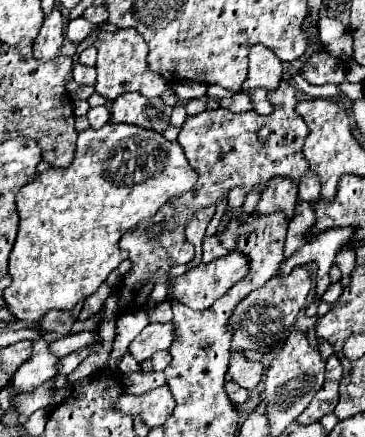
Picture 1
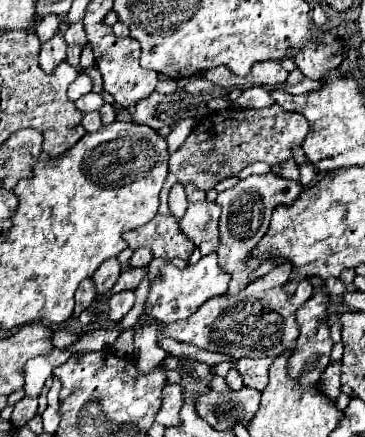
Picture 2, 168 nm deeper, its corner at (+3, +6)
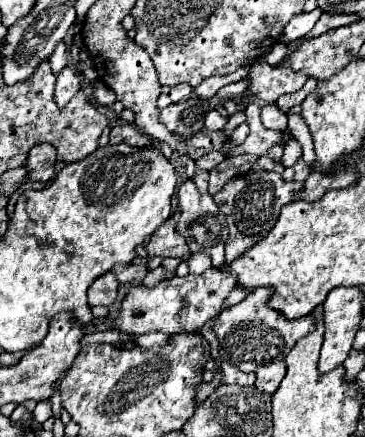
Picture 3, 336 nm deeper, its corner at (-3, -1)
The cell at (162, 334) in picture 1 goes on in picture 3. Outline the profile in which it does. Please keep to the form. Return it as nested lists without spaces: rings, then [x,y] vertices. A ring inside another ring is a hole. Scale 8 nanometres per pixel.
[[[259,287],[259,291],[251,291],[245,301],[223,309],[211,327],[219,339],[221,359],[229,361],[239,371],[249,373],[261,365],[283,361],[299,339],[315,331],[315,313],[299,319],[283,319],[279,311],[271,311],[271,307],[267,307],[267,299],[271,299],[271,291],[267,291],[267,287]]]

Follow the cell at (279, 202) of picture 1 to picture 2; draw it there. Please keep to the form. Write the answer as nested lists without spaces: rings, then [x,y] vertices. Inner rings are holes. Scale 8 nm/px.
[[[289,158],[289,160],[285,160],[285,162],[277,164],[277,166],[273,166],[271,170],[275,170],[279,176],[285,176],[285,178],[291,178],[291,180],[299,180],[299,166],[295,164],[293,158]]]

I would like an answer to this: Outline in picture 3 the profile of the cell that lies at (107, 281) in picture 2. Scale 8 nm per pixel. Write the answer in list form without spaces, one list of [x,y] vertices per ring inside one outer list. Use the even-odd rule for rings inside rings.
[[[115,265],[111,269],[111,273],[119,279],[121,285],[141,285],[143,277],[147,275],[147,267],[145,265]]]

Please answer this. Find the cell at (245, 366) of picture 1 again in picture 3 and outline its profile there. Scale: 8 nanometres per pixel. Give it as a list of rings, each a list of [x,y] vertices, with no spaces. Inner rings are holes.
[[[279,361],[279,363],[269,363],[265,367],[259,367],[259,371],[255,371],[257,375],[257,381],[255,381],[255,387],[259,391],[265,391],[265,393],[275,393],[275,389],[279,387],[279,383],[283,381],[285,377],[285,363]]]

